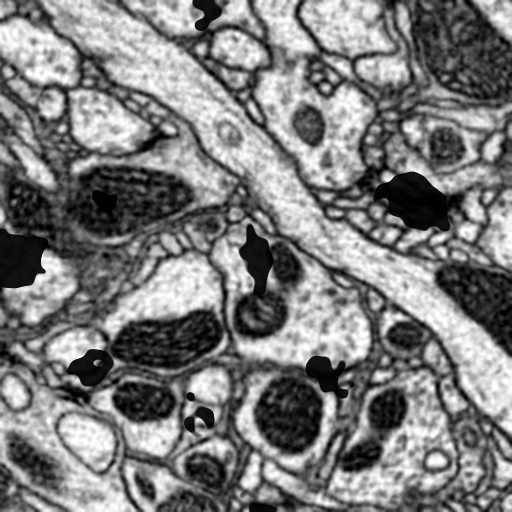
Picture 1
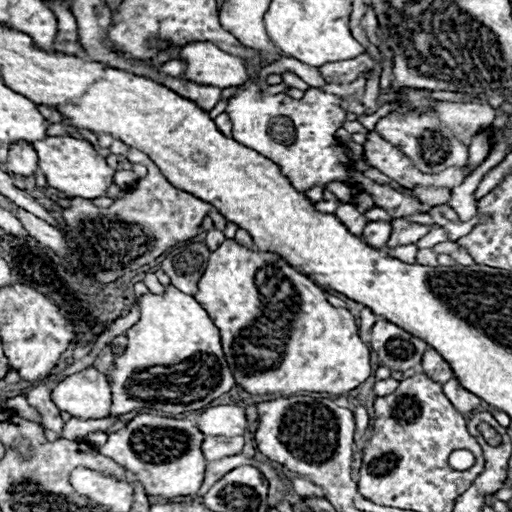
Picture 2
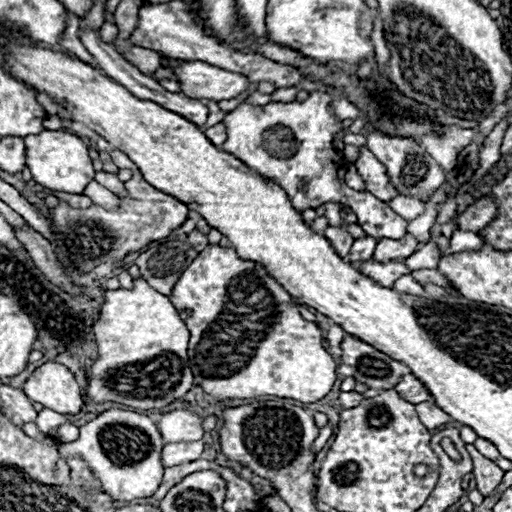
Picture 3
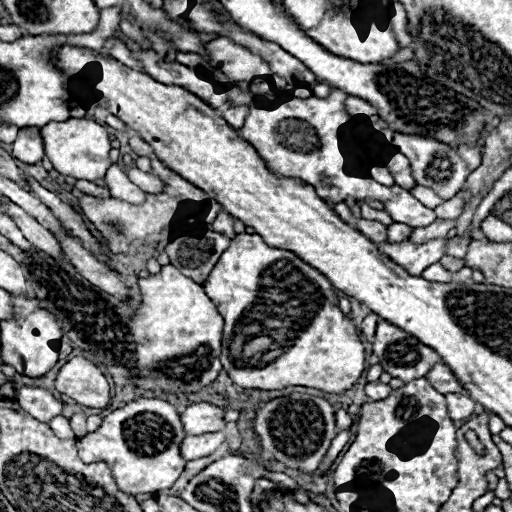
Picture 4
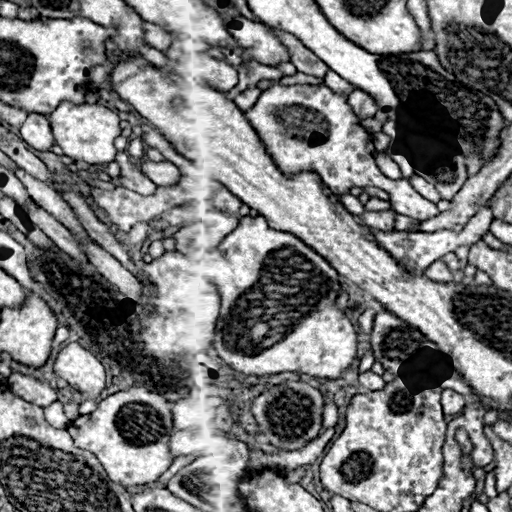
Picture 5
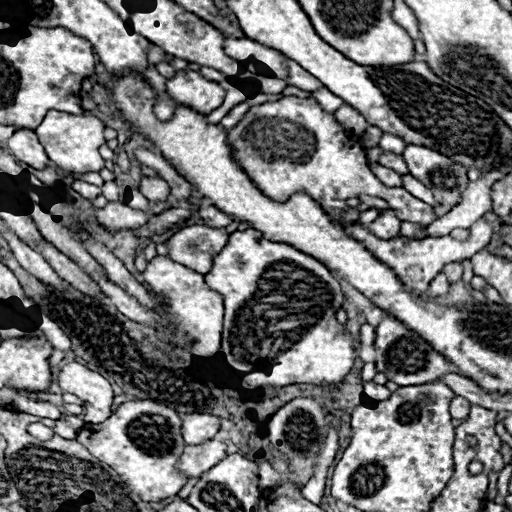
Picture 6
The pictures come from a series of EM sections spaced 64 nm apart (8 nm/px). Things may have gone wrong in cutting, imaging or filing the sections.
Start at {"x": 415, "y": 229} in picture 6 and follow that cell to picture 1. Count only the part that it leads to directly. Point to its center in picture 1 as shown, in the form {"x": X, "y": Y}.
{"x": 385, "y": 235}

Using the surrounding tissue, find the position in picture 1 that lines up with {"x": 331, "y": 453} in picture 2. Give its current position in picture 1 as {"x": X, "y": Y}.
{"x": 305, "y": 445}

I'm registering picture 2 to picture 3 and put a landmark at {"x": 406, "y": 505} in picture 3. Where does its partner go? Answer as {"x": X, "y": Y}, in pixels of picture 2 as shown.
{"x": 446, "y": 496}

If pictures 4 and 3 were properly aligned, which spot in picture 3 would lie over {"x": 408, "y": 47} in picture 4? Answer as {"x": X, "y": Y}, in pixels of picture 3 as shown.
{"x": 389, "y": 54}

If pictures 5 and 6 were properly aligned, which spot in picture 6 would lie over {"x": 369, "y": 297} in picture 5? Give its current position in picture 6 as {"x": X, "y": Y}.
{"x": 372, "y": 309}

